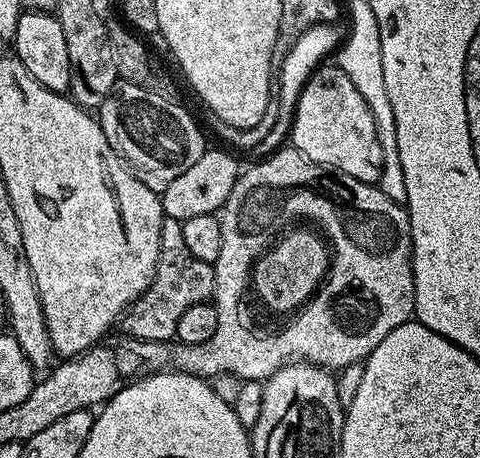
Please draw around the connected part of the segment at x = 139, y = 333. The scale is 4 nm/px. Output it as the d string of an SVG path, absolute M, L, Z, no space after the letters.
M163 217L160 228L160 256L154 279L149 288L123 313L120 319L121 333L136 340L171 341L176 335L176 324L180 324L180 316L184 316L185 310L192 308L192 304L211 301L213 292L213 265L188 252L181 222Z

